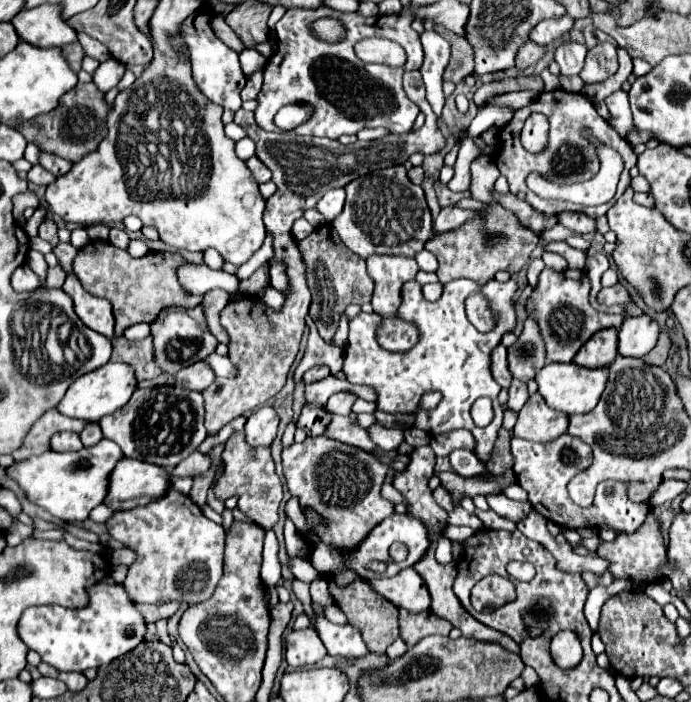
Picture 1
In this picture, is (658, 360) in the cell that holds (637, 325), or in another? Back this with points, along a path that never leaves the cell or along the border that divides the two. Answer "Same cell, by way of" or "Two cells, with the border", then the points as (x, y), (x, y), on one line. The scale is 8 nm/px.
Two cells, with the border (642, 358), (646, 354), (648, 354), (650, 350), (653, 350), (656, 347), (661, 331)

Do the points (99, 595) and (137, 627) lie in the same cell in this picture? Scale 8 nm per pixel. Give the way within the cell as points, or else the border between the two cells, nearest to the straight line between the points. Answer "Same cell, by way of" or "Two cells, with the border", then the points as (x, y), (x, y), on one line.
Same cell, by way of (119, 616)

